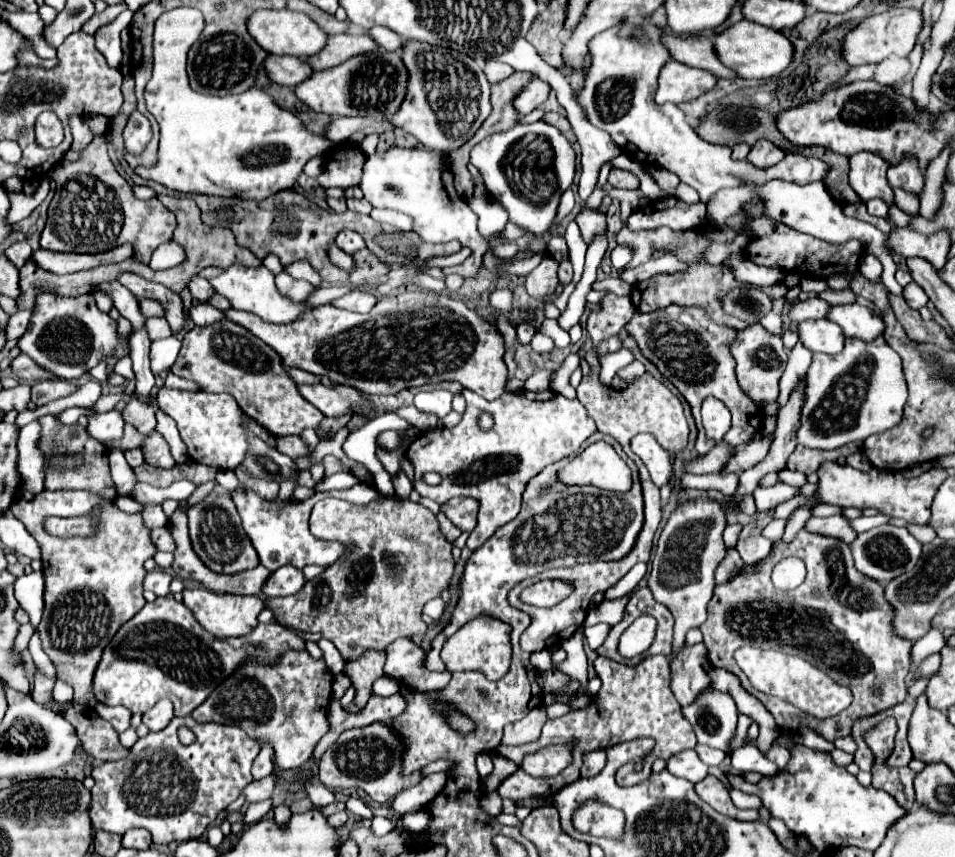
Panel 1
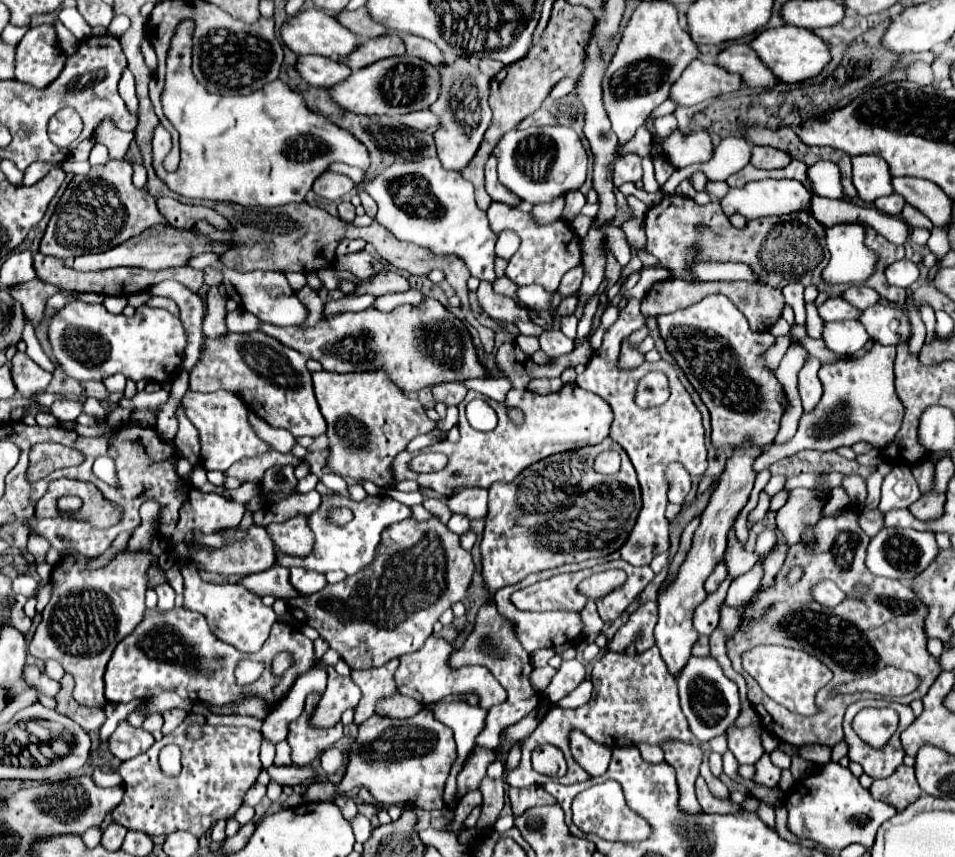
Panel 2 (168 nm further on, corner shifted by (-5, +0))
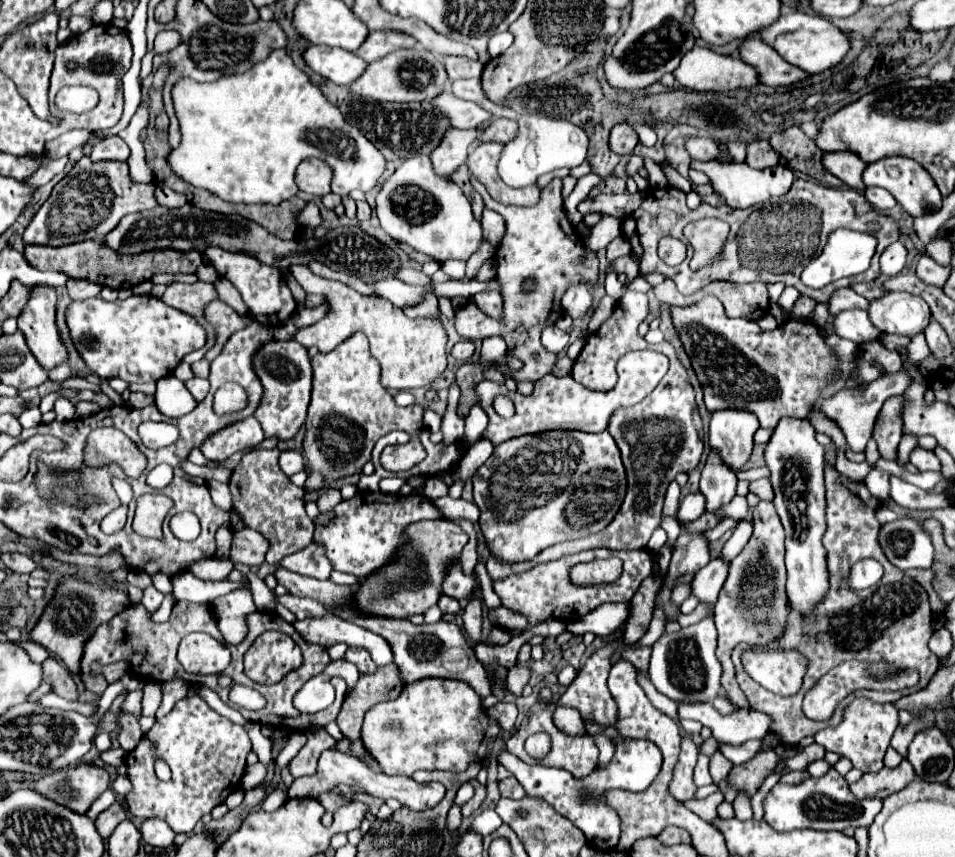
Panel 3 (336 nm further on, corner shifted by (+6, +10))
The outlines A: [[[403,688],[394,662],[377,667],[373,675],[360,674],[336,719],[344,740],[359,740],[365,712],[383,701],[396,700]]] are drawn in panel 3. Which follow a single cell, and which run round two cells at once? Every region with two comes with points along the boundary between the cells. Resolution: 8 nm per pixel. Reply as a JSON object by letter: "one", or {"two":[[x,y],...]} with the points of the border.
{"A":"one"}

